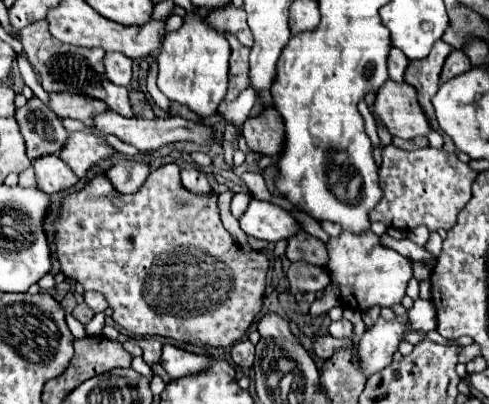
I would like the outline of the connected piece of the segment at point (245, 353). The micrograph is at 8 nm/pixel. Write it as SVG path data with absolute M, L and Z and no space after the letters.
M244 337L232 347L232 361L240 367L252 367L254 361L254 345Z

